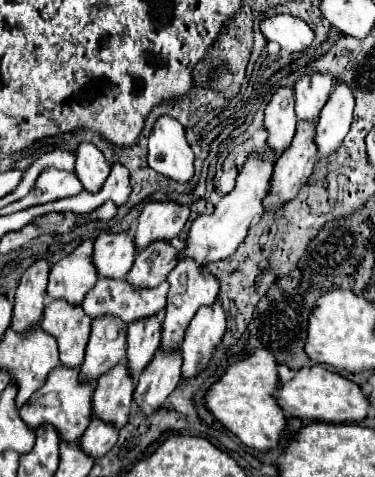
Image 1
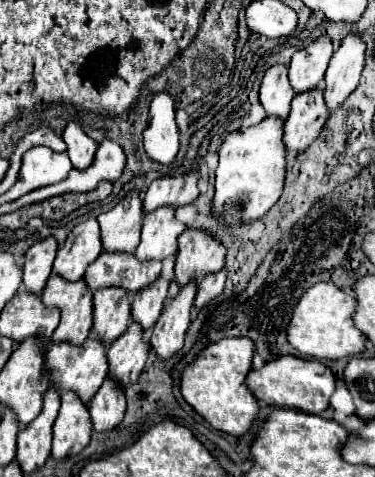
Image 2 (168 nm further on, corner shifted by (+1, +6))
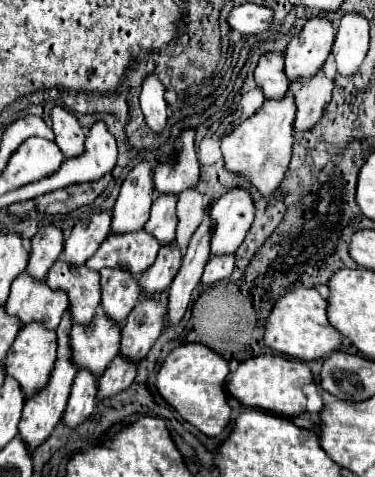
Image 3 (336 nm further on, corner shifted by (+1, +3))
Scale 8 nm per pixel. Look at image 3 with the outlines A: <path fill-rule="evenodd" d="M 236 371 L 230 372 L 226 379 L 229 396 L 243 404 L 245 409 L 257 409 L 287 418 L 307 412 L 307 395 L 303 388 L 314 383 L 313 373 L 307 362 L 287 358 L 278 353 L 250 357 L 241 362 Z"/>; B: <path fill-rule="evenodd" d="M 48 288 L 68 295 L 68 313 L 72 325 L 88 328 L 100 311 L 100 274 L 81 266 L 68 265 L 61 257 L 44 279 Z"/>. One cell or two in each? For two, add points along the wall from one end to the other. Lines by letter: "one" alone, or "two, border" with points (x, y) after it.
A: one
B: one

